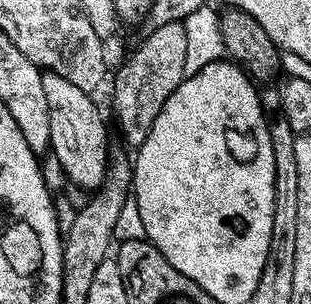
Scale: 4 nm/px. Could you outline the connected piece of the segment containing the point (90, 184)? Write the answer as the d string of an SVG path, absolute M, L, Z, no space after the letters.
M44 73L45 100L49 104L49 132L51 133L50 153L55 153L57 161L63 165L67 178L84 186L88 192L94 191L103 183L106 176L109 143L107 144L107 126L95 107L88 91L69 84L65 76Z

